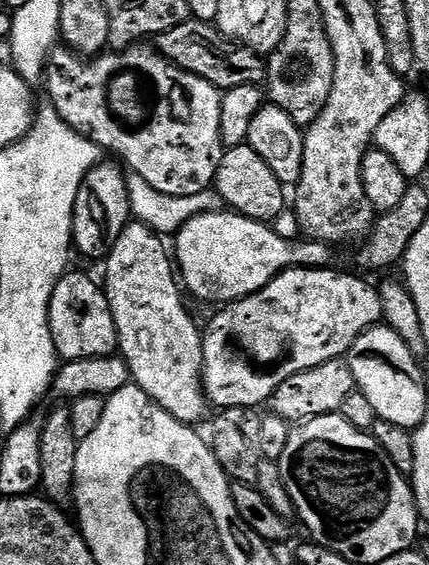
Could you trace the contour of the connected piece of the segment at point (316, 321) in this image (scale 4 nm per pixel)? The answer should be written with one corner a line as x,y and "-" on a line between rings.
334,268
287,269
278,273
260,293
224,304
203,333
203,394
216,410
233,407
254,409
270,402
273,391
293,375
321,363
338,361
367,329
383,321
378,288
351,273
334,273

